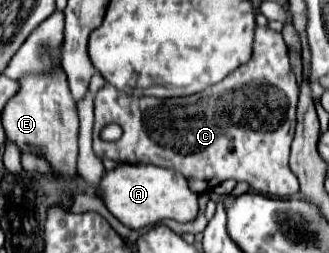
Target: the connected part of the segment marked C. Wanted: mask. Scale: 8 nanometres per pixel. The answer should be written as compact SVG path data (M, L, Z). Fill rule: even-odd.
M257 26L251 60L199 94L181 98L155 98L127 96L123 92L117 92L117 88L111 84L99 88L99 92L95 94L93 150L99 158L129 164L155 164L181 172L187 178L189 188L197 194L213 190L217 184L233 178L237 182L247 182L251 190L261 192L265 196L289 198L299 192L299 180L289 168L289 148L295 134L297 94L299 86L291 70L289 50L283 36L271 28ZM107 124L119 124L123 128L123 136L117 142L101 140L99 134Z

